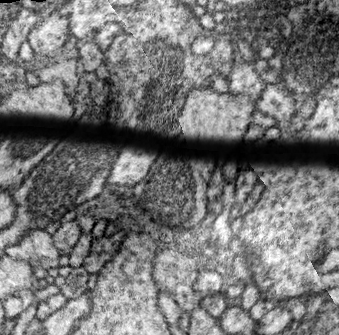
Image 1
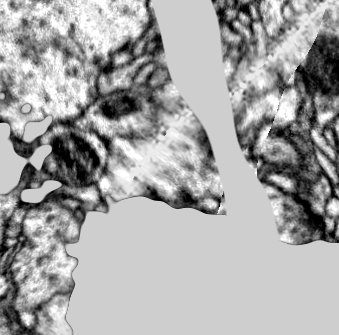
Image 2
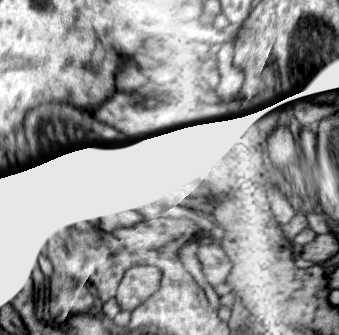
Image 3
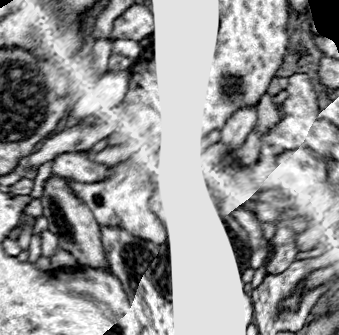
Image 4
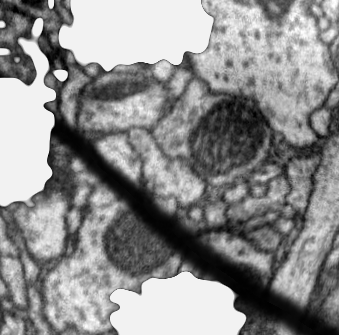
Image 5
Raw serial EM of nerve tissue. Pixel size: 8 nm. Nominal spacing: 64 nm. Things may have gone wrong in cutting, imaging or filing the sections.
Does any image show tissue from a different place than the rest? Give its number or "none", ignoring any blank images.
1

